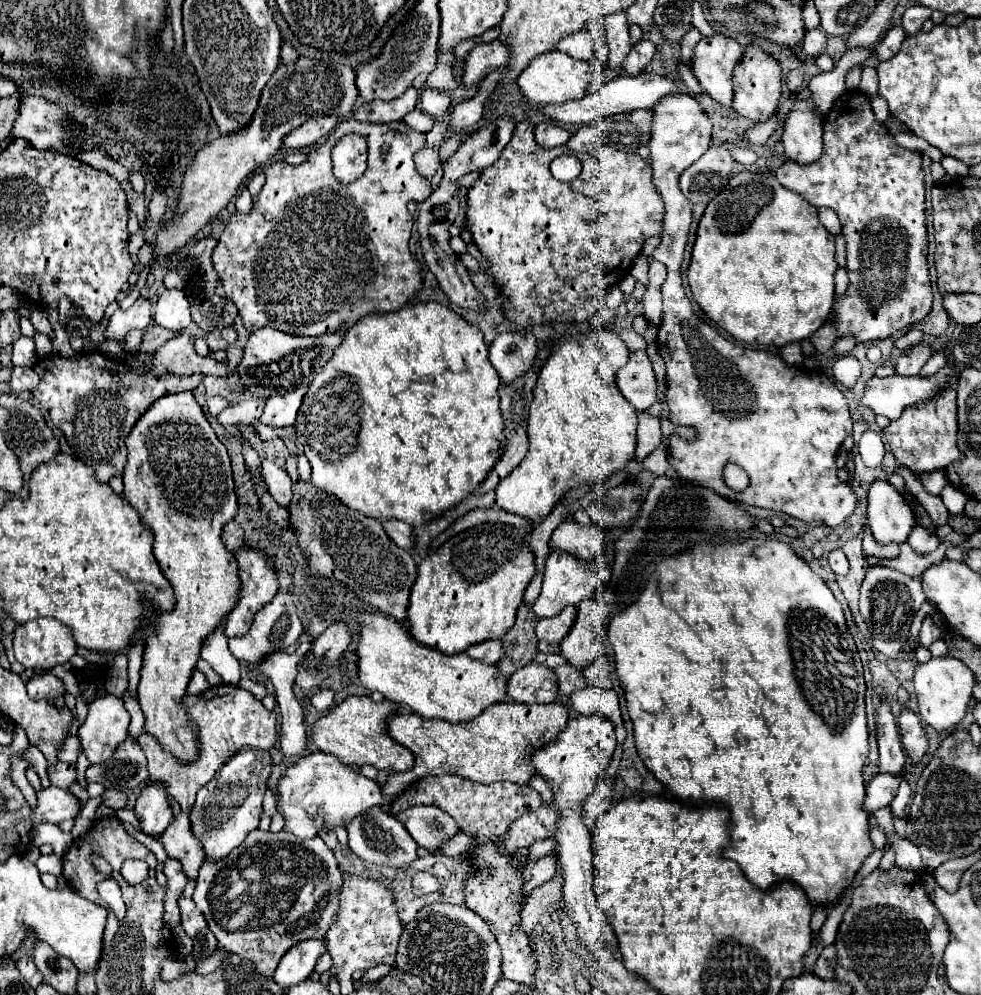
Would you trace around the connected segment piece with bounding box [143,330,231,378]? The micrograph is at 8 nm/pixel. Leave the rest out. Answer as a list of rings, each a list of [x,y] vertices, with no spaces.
[[[187,330],[175,334],[169,342],[165,342],[157,354],[155,354],[155,362],[151,370],[143,370],[151,376],[161,376],[165,372],[173,372],[173,374],[213,374],[213,376],[221,376],[227,378],[231,372],[221,362],[213,362],[207,356],[199,356],[195,352],[193,334],[189,334]]]

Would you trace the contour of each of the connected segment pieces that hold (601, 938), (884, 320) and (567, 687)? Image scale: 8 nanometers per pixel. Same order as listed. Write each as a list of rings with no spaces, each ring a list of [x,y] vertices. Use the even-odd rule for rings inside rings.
[[[581,714],[567,722],[565,730],[559,734],[555,742],[543,746],[533,754],[533,764],[537,772],[551,784],[551,790],[555,794],[553,804],[559,806],[561,814],[555,838],[557,838],[559,864],[565,872],[565,886],[563,886],[565,910],[577,930],[579,942],[587,948],[591,956],[595,956],[599,950],[609,950],[613,956],[619,956],[617,936],[605,914],[599,910],[597,900],[593,896],[591,836],[587,826],[583,824],[583,806],[597,784],[597,776],[609,766],[615,744],[617,744],[615,730],[607,718],[603,718],[601,714],[589,714],[589,716]]]
[[[847,90],[843,96],[839,96],[837,104],[829,110],[829,114],[825,116],[825,132],[823,132],[823,154],[817,162],[813,164],[799,164],[799,162],[793,162],[793,160],[785,160],[779,168],[777,168],[777,180],[797,192],[799,196],[803,196],[807,202],[811,202],[813,206],[821,208],[831,208],[839,220],[841,220],[841,228],[843,228],[843,236],[847,240],[847,274],[849,274],[849,290],[843,298],[839,298],[835,302],[835,308],[833,308],[833,314],[829,320],[835,322],[837,326],[837,332],[839,336],[845,336],[845,334],[853,334],[857,338],[857,342],[873,342],[873,340],[881,340],[881,338],[889,338],[893,336],[895,332],[911,326],[911,324],[917,324],[921,322],[929,310],[931,310],[931,300],[933,300],[933,294],[931,294],[931,282],[929,282],[929,270],[927,270],[927,228],[925,228],[925,172],[923,172],[923,164],[921,164],[921,152],[915,152],[915,150],[905,150],[901,146],[895,144],[895,138],[893,134],[887,130],[887,126],[883,122],[879,122],[871,110],[871,104],[869,104],[869,96],[865,96],[861,90]]]
[[[539,652],[535,660],[539,664],[549,666],[555,672],[557,684],[559,684],[559,694],[569,696],[569,694],[573,694],[577,690],[583,690],[587,686],[583,670],[571,666],[561,654],[543,654],[543,652]]]

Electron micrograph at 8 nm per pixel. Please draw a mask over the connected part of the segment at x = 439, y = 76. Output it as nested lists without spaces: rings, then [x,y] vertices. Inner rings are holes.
[[[445,50],[445,52],[439,52],[437,66],[435,66],[435,70],[431,72],[429,80],[425,82],[425,88],[455,90],[459,84],[455,84],[455,80],[453,80],[453,68],[451,68],[453,60],[455,60],[455,50]]]

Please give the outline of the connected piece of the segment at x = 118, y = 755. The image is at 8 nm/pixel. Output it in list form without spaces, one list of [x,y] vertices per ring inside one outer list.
[[[129,734],[127,740],[117,748],[113,758],[99,766],[87,768],[85,778],[89,782],[101,782],[107,788],[117,788],[123,792],[137,788],[141,782],[145,782],[147,762],[137,738]]]

